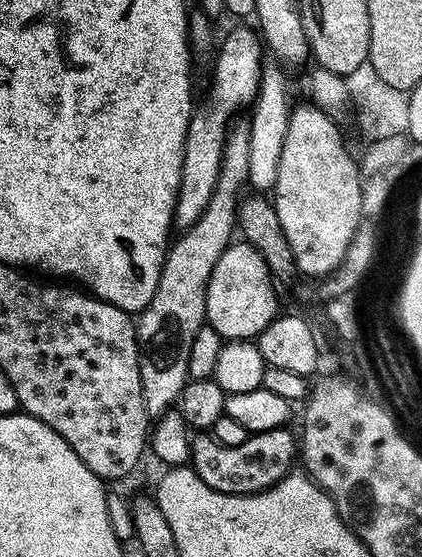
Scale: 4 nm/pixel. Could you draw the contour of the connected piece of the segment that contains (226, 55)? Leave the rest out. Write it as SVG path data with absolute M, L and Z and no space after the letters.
M245 23L238 29L233 29L225 37L225 42L216 50L217 62L213 65L213 86L209 89L209 110L205 114L194 116L189 123L187 139L185 140L185 150L183 151L183 171L181 172L181 186L177 188L177 207L175 210L175 225L178 230L189 229L203 215L211 195L215 191L217 182L217 172L221 166L221 156L225 150L225 137L231 122L234 120L233 113L240 111L244 105L252 106L257 100L257 95L261 87L261 75L263 64L261 65L261 47L263 51L263 41L256 28L248 29Z

